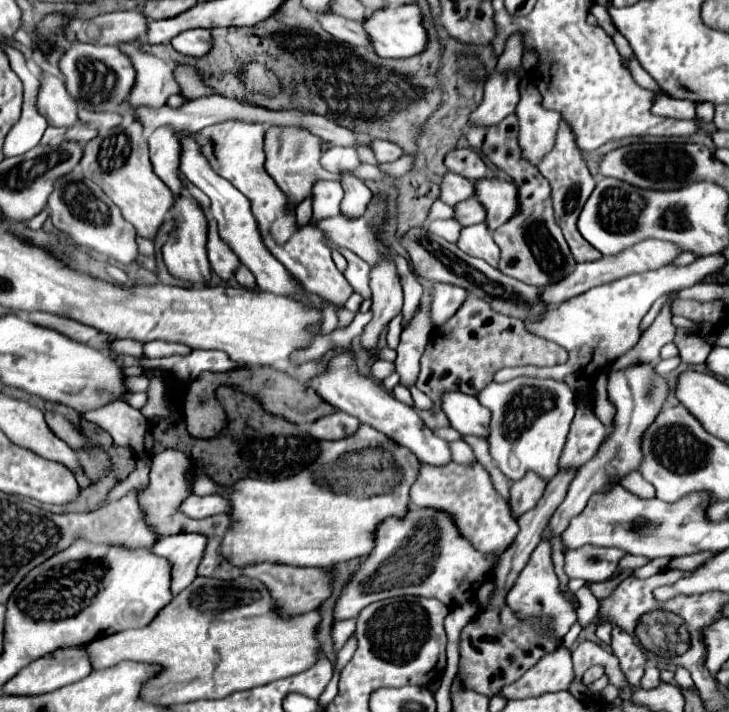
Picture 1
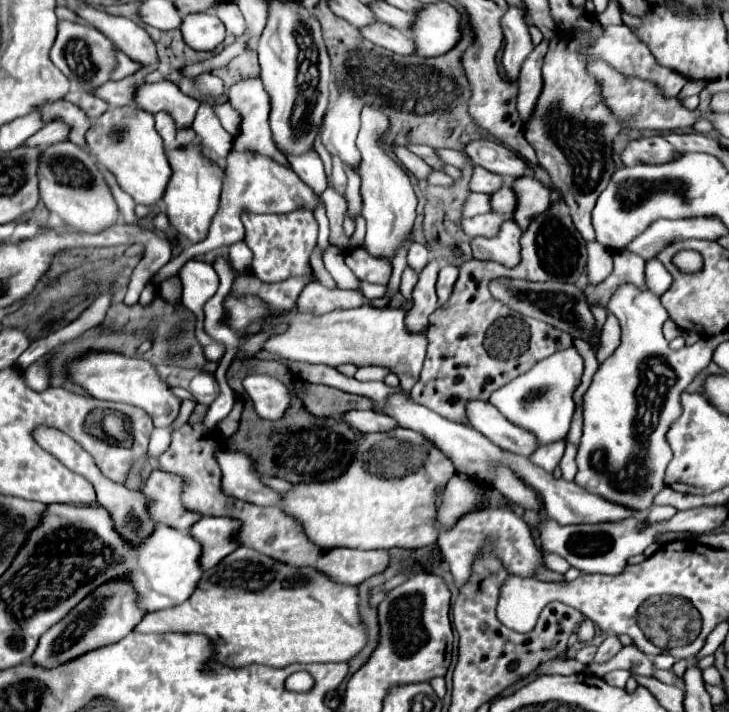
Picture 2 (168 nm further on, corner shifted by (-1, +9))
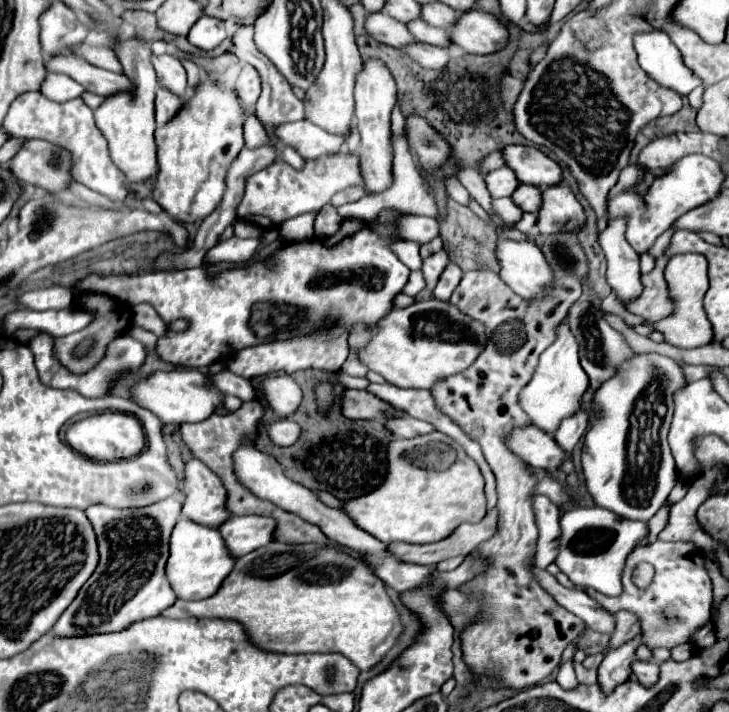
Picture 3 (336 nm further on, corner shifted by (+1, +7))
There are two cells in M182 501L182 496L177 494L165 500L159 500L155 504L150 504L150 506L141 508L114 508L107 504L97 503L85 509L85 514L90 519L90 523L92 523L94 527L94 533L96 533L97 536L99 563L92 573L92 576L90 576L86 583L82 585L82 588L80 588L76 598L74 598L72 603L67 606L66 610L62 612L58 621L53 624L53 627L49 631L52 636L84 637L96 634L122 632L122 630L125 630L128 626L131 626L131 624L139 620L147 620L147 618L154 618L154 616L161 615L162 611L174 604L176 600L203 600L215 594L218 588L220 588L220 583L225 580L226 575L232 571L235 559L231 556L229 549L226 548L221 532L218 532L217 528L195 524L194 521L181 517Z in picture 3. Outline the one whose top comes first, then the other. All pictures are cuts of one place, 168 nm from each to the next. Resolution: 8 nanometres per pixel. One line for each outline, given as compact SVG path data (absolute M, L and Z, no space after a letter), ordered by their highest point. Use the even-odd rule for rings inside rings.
M170 496L155 504L141 508L114 508L97 503L85 509L94 527L99 548L97 568L82 585L76 598L53 624L50 633L55 637L84 637L96 634L122 632L139 620L161 615L165 608L176 602L173 588L165 578L165 566L169 555L169 539L174 526L181 519L182 496Z
M181 517L170 535L165 578L173 588L177 600L203 600L215 594L220 583L232 571L234 563L235 559L226 548L217 528L195 524L194 521Z

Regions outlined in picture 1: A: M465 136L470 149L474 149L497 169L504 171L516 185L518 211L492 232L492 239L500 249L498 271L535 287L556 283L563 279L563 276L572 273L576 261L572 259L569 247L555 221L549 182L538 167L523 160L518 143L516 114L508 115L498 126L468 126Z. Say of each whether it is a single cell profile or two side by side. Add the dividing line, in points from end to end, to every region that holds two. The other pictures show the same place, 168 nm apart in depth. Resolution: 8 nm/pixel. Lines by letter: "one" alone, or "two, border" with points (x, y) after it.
A: one

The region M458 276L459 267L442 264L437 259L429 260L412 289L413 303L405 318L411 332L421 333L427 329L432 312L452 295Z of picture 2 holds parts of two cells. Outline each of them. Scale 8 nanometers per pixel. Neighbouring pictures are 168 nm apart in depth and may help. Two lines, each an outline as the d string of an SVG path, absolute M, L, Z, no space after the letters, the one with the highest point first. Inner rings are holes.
M430 259L428 264L419 272L418 283L412 289L412 307L409 308L405 318L405 325L411 332L421 333L429 325L429 317L439 305L436 281L442 262L437 259Z
M442 264L438 274L435 290L439 300L439 305L444 304L448 297L452 295L454 284L459 276L459 267Z

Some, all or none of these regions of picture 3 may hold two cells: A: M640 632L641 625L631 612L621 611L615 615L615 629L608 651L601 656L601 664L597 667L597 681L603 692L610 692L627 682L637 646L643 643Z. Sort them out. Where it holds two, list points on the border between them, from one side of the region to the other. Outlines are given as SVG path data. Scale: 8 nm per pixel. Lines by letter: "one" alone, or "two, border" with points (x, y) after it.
A: two, border (639, 635), (623, 644), (608, 651)

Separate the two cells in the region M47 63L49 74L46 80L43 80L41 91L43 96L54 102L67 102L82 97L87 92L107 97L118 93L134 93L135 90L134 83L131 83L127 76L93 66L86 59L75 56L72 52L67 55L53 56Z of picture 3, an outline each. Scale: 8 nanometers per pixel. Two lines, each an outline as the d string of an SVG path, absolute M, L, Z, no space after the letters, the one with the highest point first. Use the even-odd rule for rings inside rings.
M72 52L53 56L47 63L47 72L71 76L71 79L93 94L107 97L118 93L134 93L135 90L134 83L127 76L93 66Z
M49 73L41 86L42 95L54 102L67 102L82 97L87 90L71 76L61 73Z

